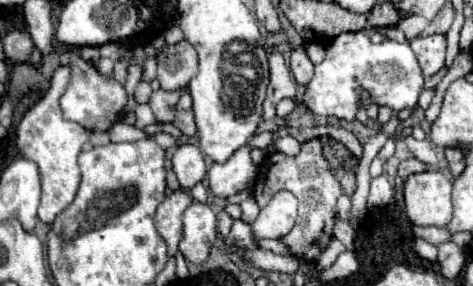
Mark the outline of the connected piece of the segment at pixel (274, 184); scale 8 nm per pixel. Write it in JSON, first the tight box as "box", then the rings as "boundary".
{"box":[254,137,342,263],"boundary":[[[318,137],[304,141],[300,153],[294,157],[284,153],[270,153],[260,163],[260,173],[254,185],[254,199],[258,201],[259,207],[264,208],[266,201],[270,201],[272,195],[278,191],[290,191],[298,199],[298,219],[292,233],[286,235],[286,245],[298,259],[316,263],[320,253],[328,247],[332,239],[332,229],[336,221],[336,199],[342,195],[340,183],[332,175],[330,163],[322,155],[322,145]]]}

